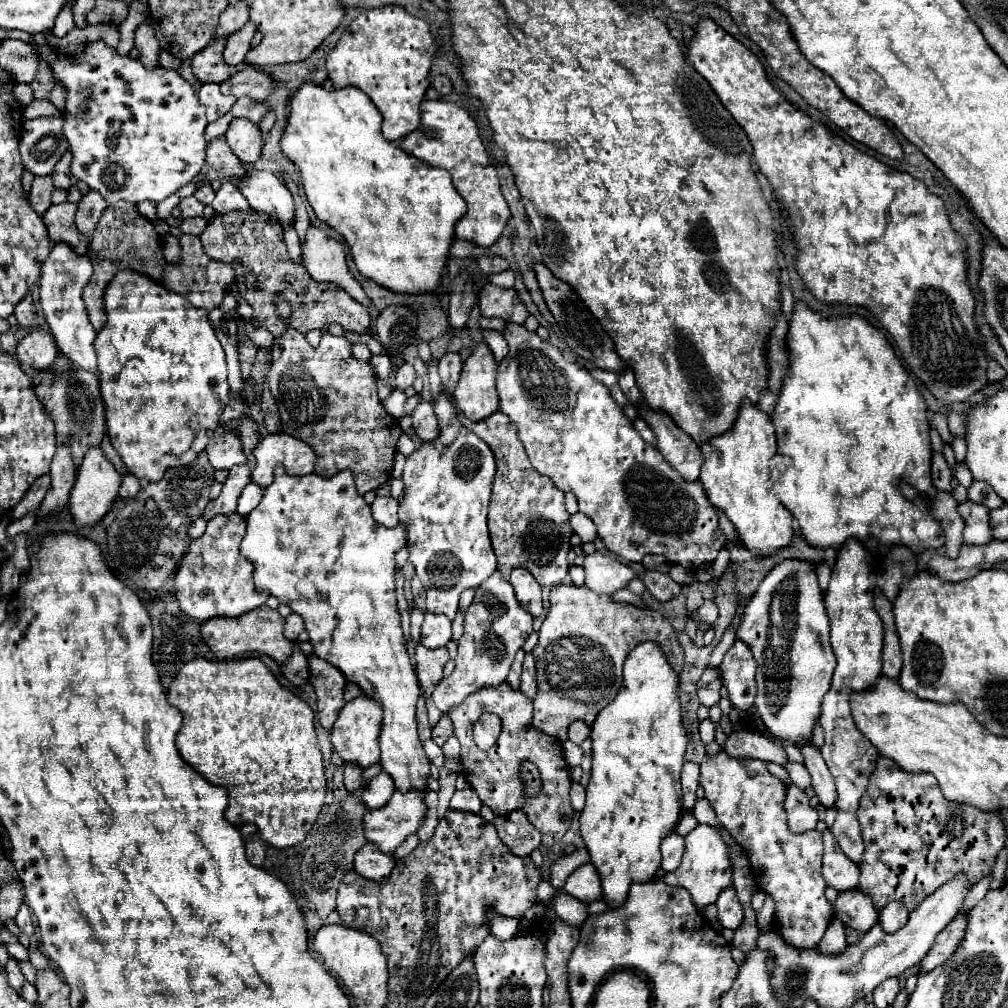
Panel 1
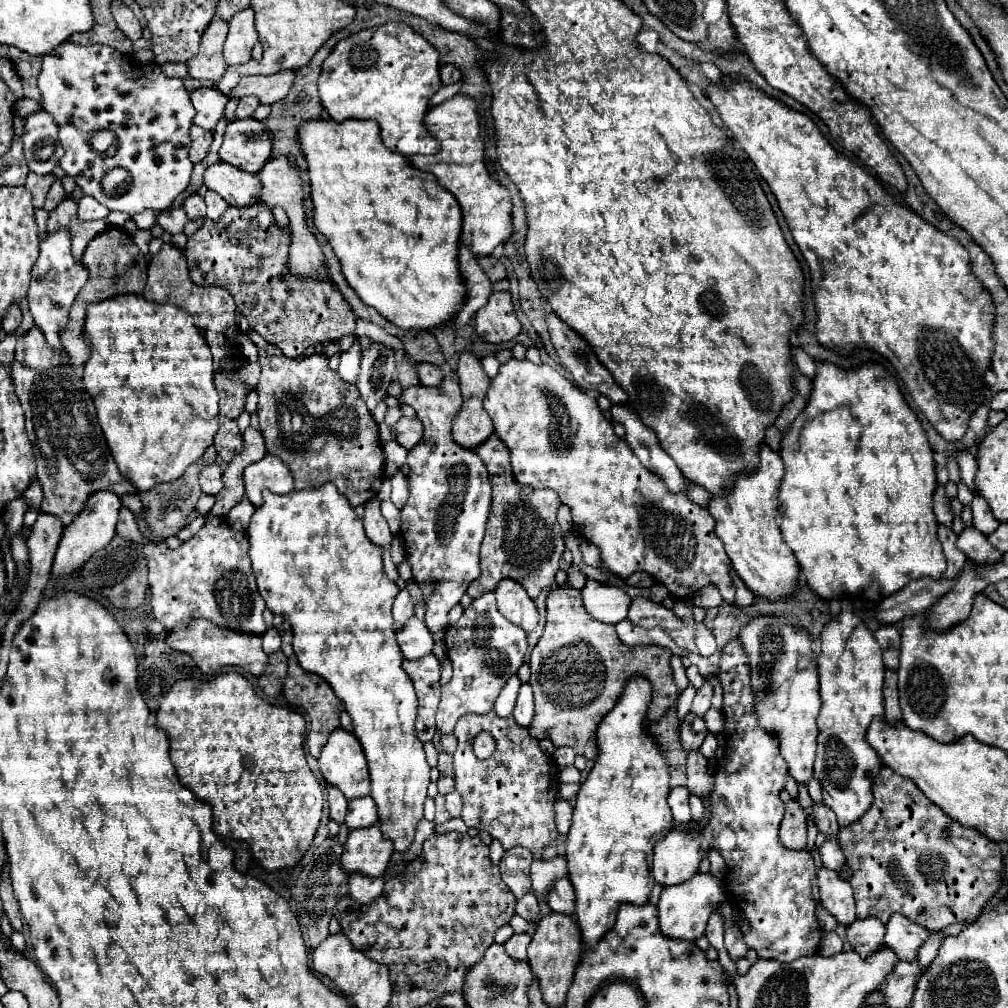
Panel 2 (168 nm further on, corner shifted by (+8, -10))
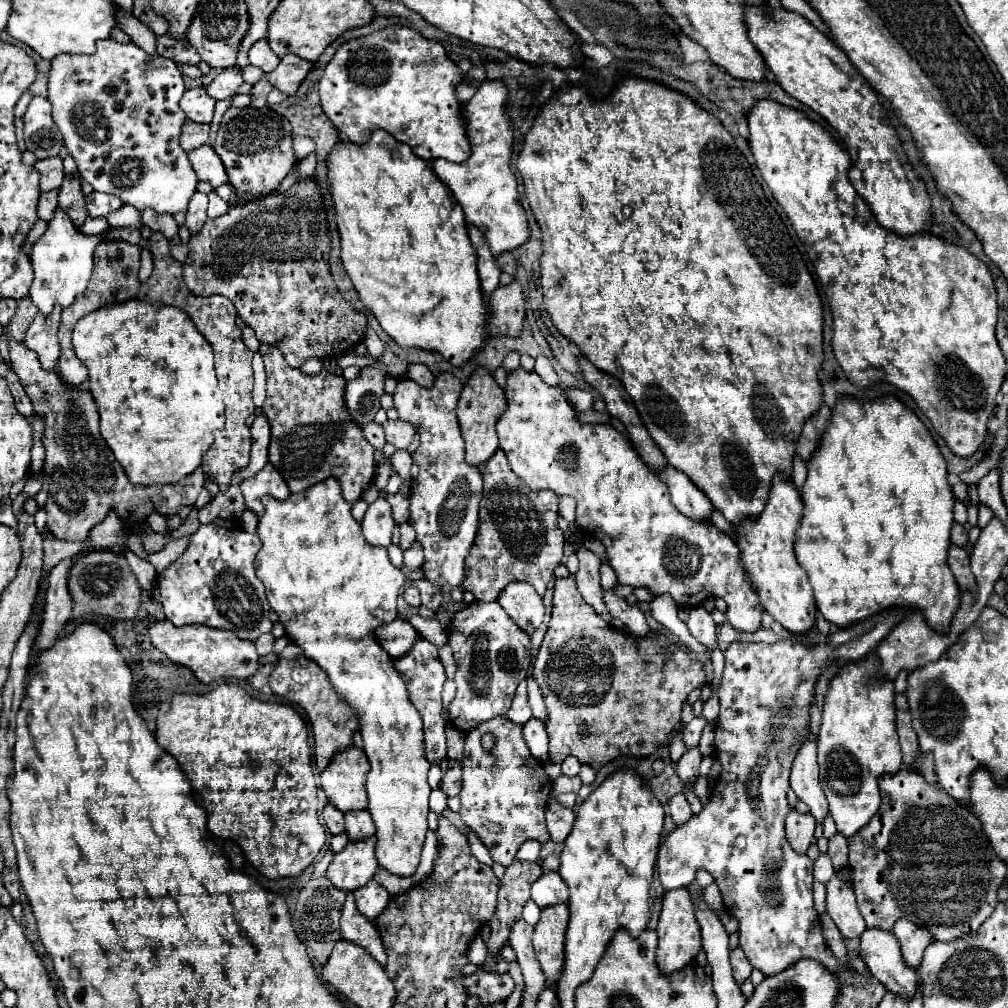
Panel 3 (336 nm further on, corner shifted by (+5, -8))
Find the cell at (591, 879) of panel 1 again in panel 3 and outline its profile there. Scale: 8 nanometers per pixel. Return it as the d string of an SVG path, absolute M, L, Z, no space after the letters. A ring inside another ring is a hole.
M544 873L532 885L532 899L538 907L548 907L568 901L568 887L558 873Z

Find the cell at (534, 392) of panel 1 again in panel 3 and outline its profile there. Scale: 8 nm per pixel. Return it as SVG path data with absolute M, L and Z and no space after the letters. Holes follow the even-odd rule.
M518 369L514 373L508 375L508 385L504 389L506 393L506 399L508 399L508 409L506 413L500 417L498 425L496 425L496 431L498 431L498 439L500 439L500 449L506 453L508 457L508 465L510 469L532 489L532 491L540 491L540 489L550 489L554 491L556 495L572 495L578 505L576 505L576 525L588 533L598 533L598 539L604 543L606 547L606 559L608 563L612 565L612 569L616 571L618 575L618 581L622 585L630 585L630 587L644 587L648 589L652 595L672 595L676 605L678 607L696 607L700 605L702 601L710 599L710 597L722 597L728 605L726 609L727 620L730 621L730 625L738 631L746 631L746 633L754 633L760 629L760 621L762 621L762 613L764 613L764 607L762 603L758 601L758 595L754 593L754 589L750 589L750 581L746 581L746 573L742 573L742 565L738 565L738 547L734 545L734 541L724 535L722 531L718 531L714 525L710 523L694 523L692 519L684 517L682 513L676 511L676 507L672 505L670 501L670 495L668 495L668 487L662 483L662 479L650 471L644 461L638 457L636 449L632 447L632 443L628 441L628 437L624 437L622 433L618 433L612 425L604 423L604 425L582 425L578 423L576 419L576 409L568 403L566 399L566 389L564 387L548 387L536 373L526 373L524 369Z

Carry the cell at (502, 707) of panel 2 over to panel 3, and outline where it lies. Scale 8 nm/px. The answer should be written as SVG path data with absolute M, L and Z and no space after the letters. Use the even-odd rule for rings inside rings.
M522 681L516 689L516 697L512 701L510 711L506 713L506 717L518 725L524 725L526 721L530 721L532 717L532 709L528 705L528 691L526 691L526 681Z

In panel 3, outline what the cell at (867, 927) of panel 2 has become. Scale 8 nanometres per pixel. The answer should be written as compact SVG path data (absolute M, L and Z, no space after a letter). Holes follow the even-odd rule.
M866 929L860 937L860 957L868 965L870 973L894 995L914 997L918 991L918 975L902 961L898 939L892 931Z

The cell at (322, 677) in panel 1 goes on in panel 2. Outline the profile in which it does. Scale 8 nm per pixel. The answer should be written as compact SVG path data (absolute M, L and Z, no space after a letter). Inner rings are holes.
M295 657L289 659L289 671L287 671L287 681L283 685L283 693L287 701L295 707L301 707L309 715L309 735L307 735L307 749L313 757L319 757L323 745L327 743L327 737L333 729L339 727L339 711L343 709L343 703L337 699L337 695L331 691L331 685L309 671L303 671L297 663Z

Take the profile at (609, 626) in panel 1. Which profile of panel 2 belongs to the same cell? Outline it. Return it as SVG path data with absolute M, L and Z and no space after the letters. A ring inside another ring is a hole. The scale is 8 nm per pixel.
M569 585L555 587L547 597L545 631L529 657L529 683L535 695L535 717L527 729L531 731L531 737L549 737L555 747L571 745L577 755L595 759L597 725L617 703L623 691L623 683L629 675L641 673L653 683L653 701L649 705L647 723L661 719L673 705L677 685L673 679L673 669L669 665L671 651L667 647L627 647L621 643L611 623L585 619L581 615L583 611L581 593Z

